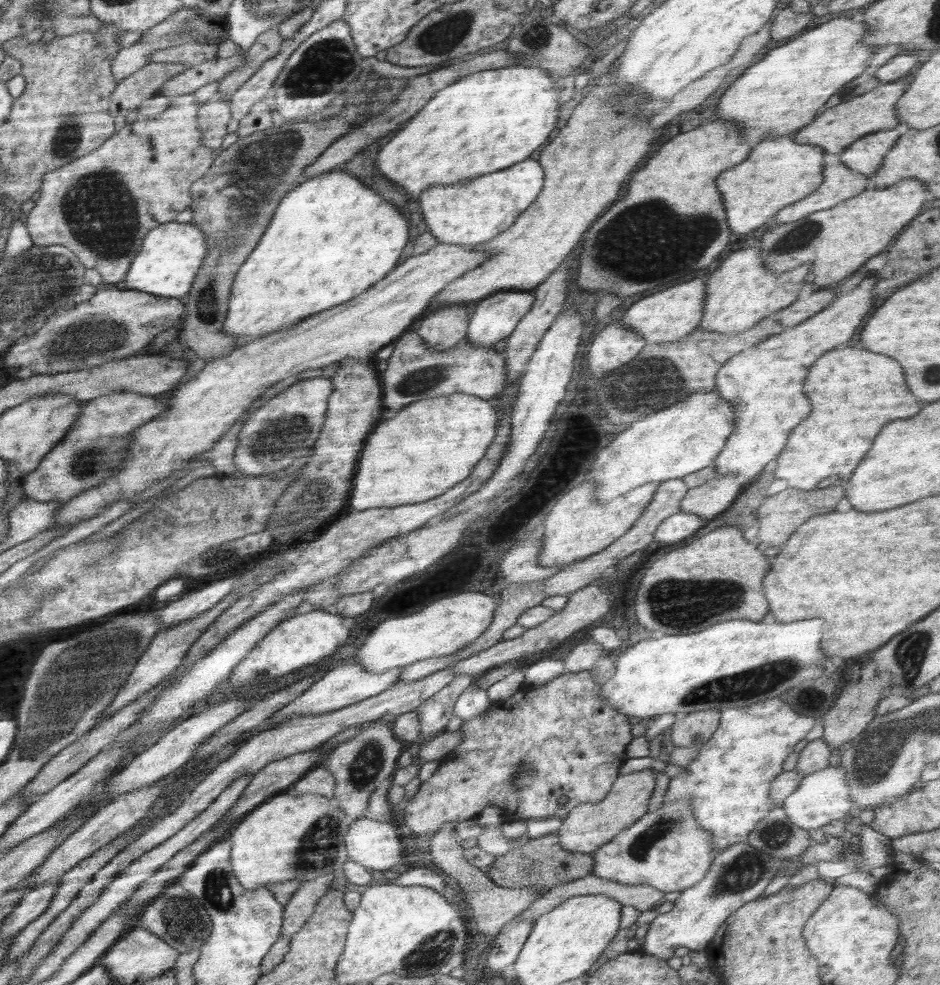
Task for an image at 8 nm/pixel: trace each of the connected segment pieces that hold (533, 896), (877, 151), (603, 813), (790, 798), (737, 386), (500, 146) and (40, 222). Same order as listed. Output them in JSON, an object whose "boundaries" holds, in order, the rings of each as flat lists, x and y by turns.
{"boundaries":[[[449,822,448,824,443,824,443,827,436,831,436,835,430,841,429,853,434,862,450,878,454,878,458,882,458,886,460,886,460,890,464,894,464,904,468,904,468,908,472,910,472,922,476,922,470,927,471,934,481,938,494,938,508,920,512,920,514,916,519,915,542,896,541,888,537,888,537,886,535,888,504,888,503,886,498,886,478,867,471,865,464,859,462,843,456,837,455,826,457,824,458,822]],[[904,126,868,133,840,154,840,162,868,178,904,134]],[[645,768,640,772,619,775,608,794,600,801,592,804,579,804,573,808,562,821,558,829,560,846,570,852,593,853,599,846,610,843,612,838,632,826,641,816,646,814,648,800,655,787,653,768]],[[829,765,824,770,806,775,800,786,781,800,780,804,792,824,808,831,819,829,833,820,843,819,852,805,854,804,849,794,846,775,844,769,839,765]],[[879,276,864,277,852,291,836,296,835,301,808,320,769,336,752,348,736,354,715,374,715,390,722,400,728,400,736,412,734,434,728,436,720,454,713,460,719,476,745,476,750,484,762,473,762,468,778,458,786,446,788,434,812,410,802,394,809,368,828,350,849,345,862,318,874,302]],[[518,64,466,76,436,93,418,114,396,131,396,136,378,152,374,166,386,180,400,186,406,196,417,200,430,186,456,184,508,168,526,160,550,139,562,108,558,102,559,89,559,81,551,79,547,70]],[[194,93,171,97,170,107,159,116,156,116,156,118,138,115,136,122,132,122,132,124,127,123,126,126,116,131,111,139,105,142,102,147,96,148,96,151,90,152,87,156,80,157,79,159,74,159,71,163,65,164,59,169,47,172,43,178,42,187,39,188,36,205,30,210,30,213,26,214,27,217,24,219,26,230,28,230,33,244,36,246,62,245,70,249,79,262,86,268,97,270,105,285,117,287,122,284,122,281,126,279,127,272,130,271,135,256,141,251,146,234,157,226,174,221,179,213,189,207,189,204,192,202,192,197,190,196,192,183,206,174,216,156,210,148,206,148,204,144,200,144,202,143,203,132,197,127,199,126,199,108,200,106,197,104,196,98,194,98]]]}

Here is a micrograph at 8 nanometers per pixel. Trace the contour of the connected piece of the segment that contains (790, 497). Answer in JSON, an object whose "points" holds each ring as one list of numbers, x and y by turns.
{"points":[[838,485,810,491,788,488,774,496,769,496,761,503,756,514,756,522,760,523,758,540,776,547,782,546,791,538,792,533,809,518,834,511,844,498,845,491,843,486]]}

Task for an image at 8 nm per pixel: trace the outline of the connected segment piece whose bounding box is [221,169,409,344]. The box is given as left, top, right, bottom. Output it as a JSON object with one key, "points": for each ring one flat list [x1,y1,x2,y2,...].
{"points":[[343,169,322,173,301,181,296,188,293,188,280,201,278,209,276,209,276,213,270,225,264,231,262,238,260,238,254,250,248,255,244,264,238,269,232,283,230,300,228,301,229,307,227,308,221,329,232,336,242,338,242,344,245,344,267,334,278,332,283,328,290,328,293,324,297,324,297,322,301,322,301,320,313,314,318,314,333,306,338,306,339,304,348,302,348,300,352,300,352,298,362,294,367,288,382,280,396,266,396,262,398,262,400,254,402,254,402,250,404,250,408,241,408,231,408,220,400,216,400,212,396,209,396,206,390,205,388,201,385,201,382,197,378,197,375,191,368,189,359,179,348,175]]}

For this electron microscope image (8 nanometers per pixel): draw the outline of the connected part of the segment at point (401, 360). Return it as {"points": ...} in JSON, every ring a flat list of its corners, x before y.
{"points":[[409,329,394,341,394,353,388,358,388,367,381,373,380,381,383,390,382,404,385,409,398,412,409,404,464,393,491,399,498,395,505,386,506,352,496,352,493,346,477,346,471,340,463,339,456,346,444,351,434,351]]}

